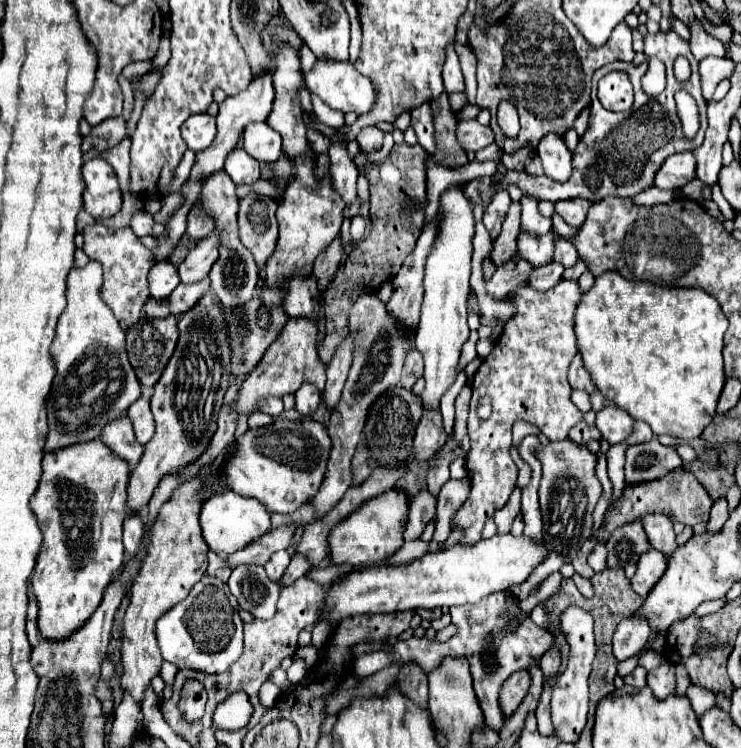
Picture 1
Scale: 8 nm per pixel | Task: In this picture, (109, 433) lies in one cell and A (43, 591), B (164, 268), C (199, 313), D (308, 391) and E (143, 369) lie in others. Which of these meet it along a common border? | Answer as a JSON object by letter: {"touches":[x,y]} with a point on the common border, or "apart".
{"A":{"touches":[115,453]},"B":"apart","C":{"touches":[140,458]},"D":"apart","E":"apart"}

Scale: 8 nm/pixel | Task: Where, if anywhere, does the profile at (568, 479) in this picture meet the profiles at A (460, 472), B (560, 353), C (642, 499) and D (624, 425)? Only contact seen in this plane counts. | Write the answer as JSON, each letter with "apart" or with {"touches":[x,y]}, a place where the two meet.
{"A":"apart","B":{"touches":[555,439]},"C":{"touches":[578,550]},"D":"apart"}

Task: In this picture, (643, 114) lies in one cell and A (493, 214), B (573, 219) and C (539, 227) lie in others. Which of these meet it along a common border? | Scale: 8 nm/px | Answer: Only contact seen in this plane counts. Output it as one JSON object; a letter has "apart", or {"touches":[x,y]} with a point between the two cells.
{"A":{"touches":[495,192]},"B":{"touches":[575,198]},"C":{"touches":[533,195]}}

